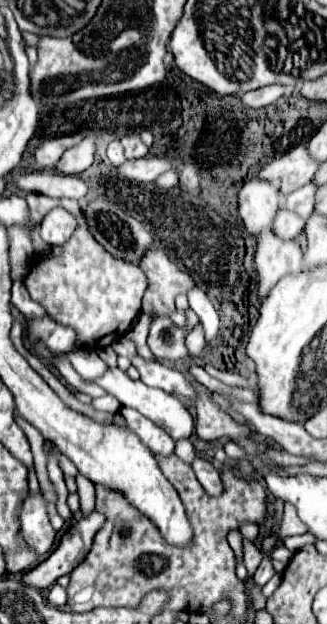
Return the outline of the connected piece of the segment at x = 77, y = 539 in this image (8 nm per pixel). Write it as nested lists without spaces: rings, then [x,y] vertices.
[[[92,511],[88,517],[82,517],[62,539],[56,551],[42,561],[36,569],[30,569],[22,575],[22,581],[26,585],[36,587],[36,589],[48,589],[50,585],[56,583],[58,577],[70,575],[76,565],[84,561],[92,547],[92,539],[96,531],[102,527],[104,515],[98,511]]]

